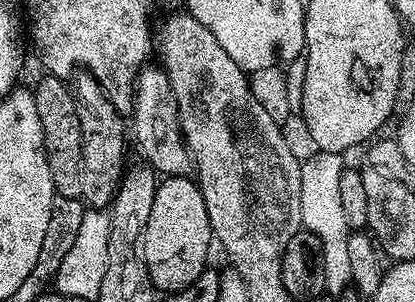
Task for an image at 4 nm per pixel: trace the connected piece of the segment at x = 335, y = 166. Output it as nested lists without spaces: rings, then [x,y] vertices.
[[[317,150],[314,155],[301,162],[302,191],[300,192],[300,220],[303,228],[318,235],[323,247],[324,271],[337,269],[338,263],[350,263],[350,253],[347,250],[349,235],[352,230],[346,223],[346,211],[342,206],[342,191],[340,191],[341,176],[346,168],[345,158],[334,152]]]

